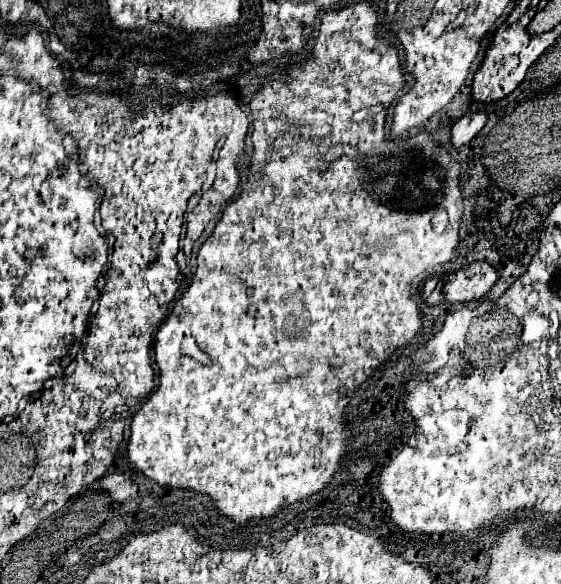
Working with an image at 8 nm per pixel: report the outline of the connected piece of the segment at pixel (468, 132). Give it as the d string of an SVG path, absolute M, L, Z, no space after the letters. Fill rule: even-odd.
M472 111L472 113L460 117L450 129L450 145L454 149L460 149L462 145L470 143L476 137L476 133L484 127L484 123L486 123L484 111Z

